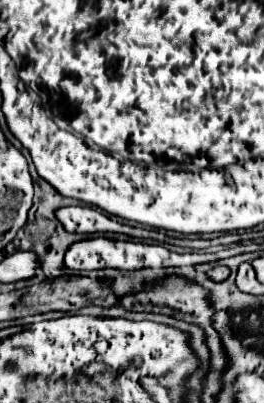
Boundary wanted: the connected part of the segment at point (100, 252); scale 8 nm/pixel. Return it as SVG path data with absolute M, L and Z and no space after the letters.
M95 237L95 239L83 239L77 241L69 247L69 251L65 253L65 267L69 269L125 269L125 271L137 271L137 269L145 269L145 267L157 267L157 269L165 269L165 267L183 267L183 265L197 265L197 263L211 263L211 261L219 261L219 259L227 259L239 253L239 245L223 249L219 253L173 253L165 247L158 244L149 243L133 243L133 241L113 241L113 239L105 239L105 237Z

